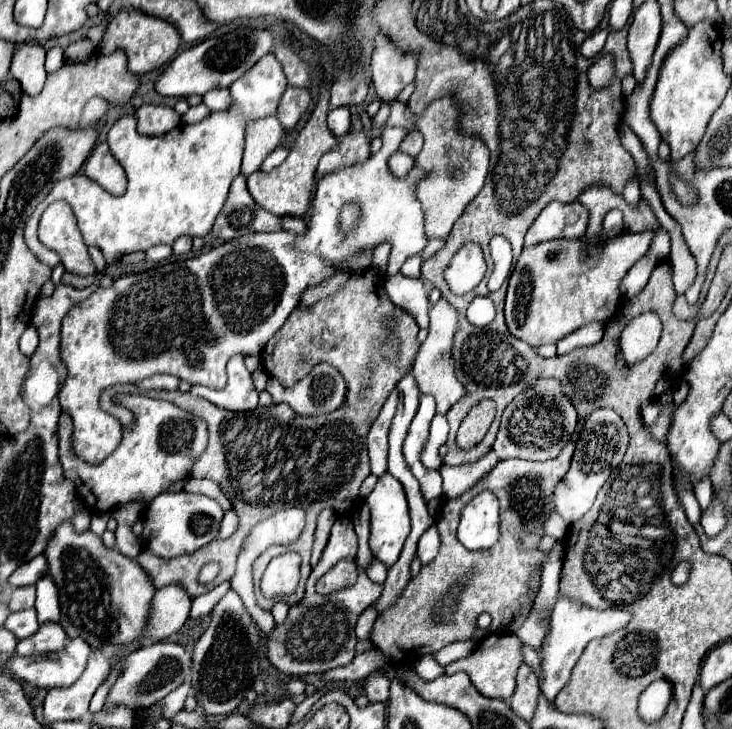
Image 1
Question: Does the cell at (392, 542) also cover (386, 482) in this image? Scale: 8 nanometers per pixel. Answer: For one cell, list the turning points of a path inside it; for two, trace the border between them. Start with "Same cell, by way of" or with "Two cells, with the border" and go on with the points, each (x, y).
Same cell, by way of (389, 498)

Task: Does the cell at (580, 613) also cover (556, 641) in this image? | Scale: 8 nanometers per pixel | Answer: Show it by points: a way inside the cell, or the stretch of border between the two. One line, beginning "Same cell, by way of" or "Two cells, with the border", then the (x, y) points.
Same cell, by way of (571, 628)

